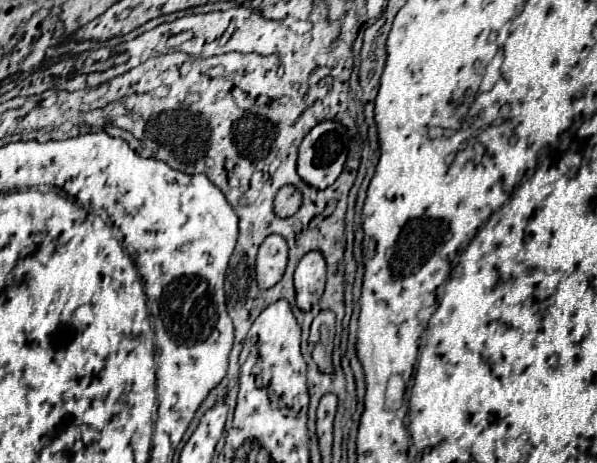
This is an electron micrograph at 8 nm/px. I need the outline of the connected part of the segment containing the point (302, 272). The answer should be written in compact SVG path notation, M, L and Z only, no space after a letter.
M309 251L295 269L295 291L297 305L303 311L309 311L313 303L323 295L325 289L327 263L319 251Z

